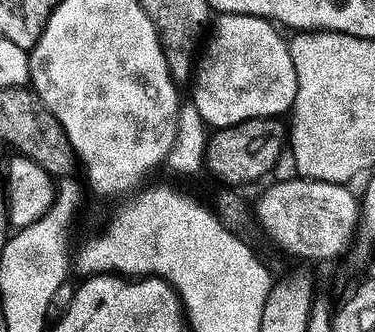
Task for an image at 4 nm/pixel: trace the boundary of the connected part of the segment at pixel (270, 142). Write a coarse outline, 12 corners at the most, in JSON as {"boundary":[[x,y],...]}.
{"boundary":[[278,118],[216,130],[205,167],[236,189],[265,178],[289,139]]}

